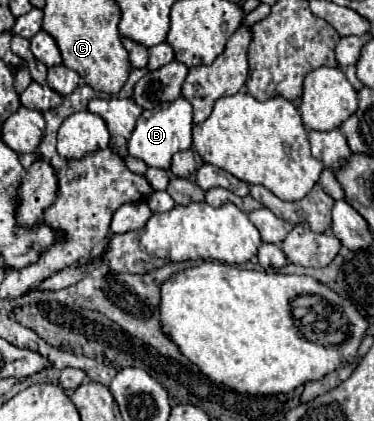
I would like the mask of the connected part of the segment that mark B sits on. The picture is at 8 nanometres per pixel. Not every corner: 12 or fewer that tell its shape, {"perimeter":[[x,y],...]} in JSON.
{"perimeter":[[180,96],[144,110],[128,154],[168,170],[192,148],[192,106]]}

